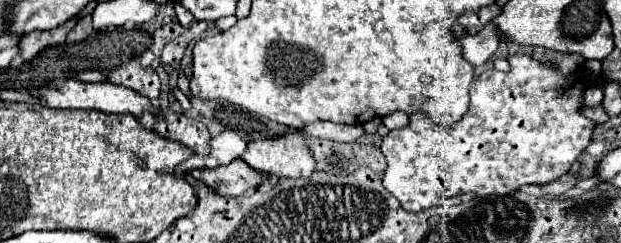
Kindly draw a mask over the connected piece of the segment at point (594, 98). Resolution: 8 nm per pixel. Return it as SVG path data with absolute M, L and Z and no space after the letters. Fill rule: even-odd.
M601 85L587 87L587 95L583 95L583 105L585 107L599 107L601 101L603 101L603 87Z

